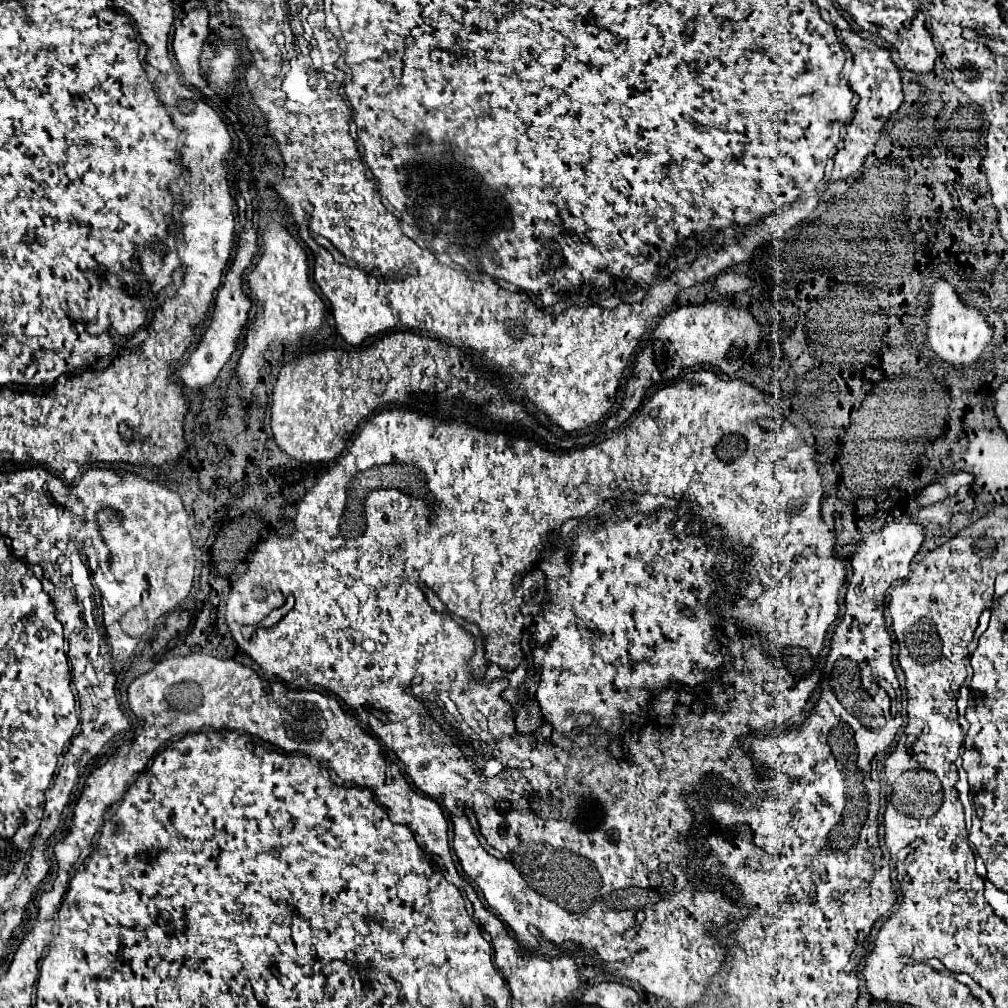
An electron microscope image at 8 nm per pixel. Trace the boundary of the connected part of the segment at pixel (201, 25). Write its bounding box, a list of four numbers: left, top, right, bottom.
[172,9,210,91]

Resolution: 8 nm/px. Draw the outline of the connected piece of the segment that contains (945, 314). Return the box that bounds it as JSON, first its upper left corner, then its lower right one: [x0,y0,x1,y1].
[924,279,994,365]

